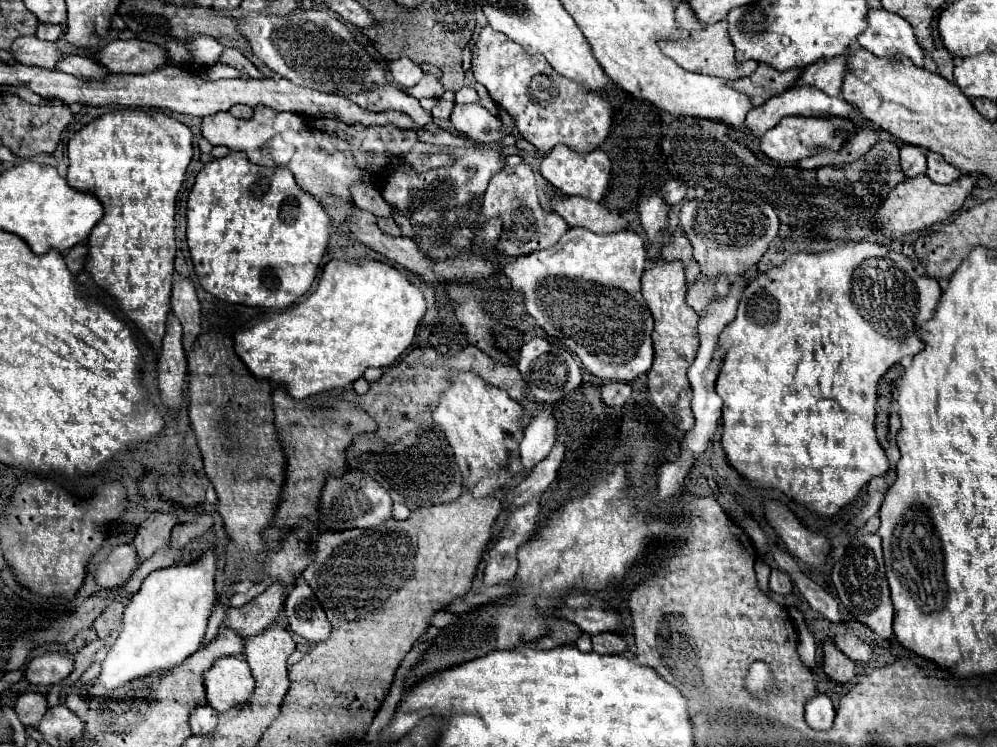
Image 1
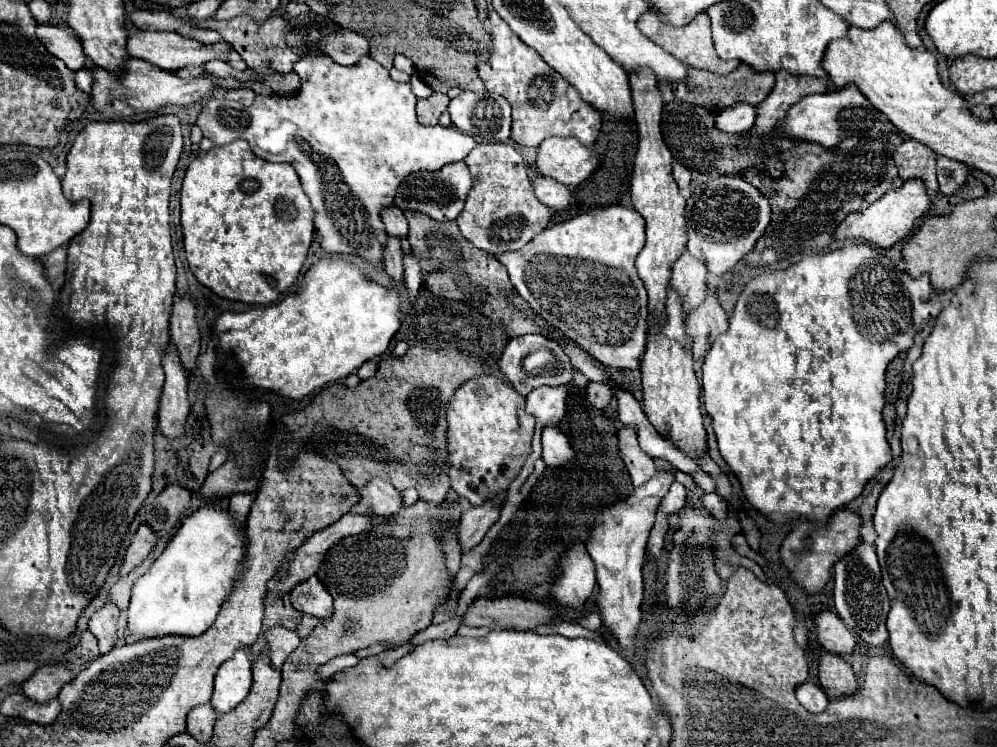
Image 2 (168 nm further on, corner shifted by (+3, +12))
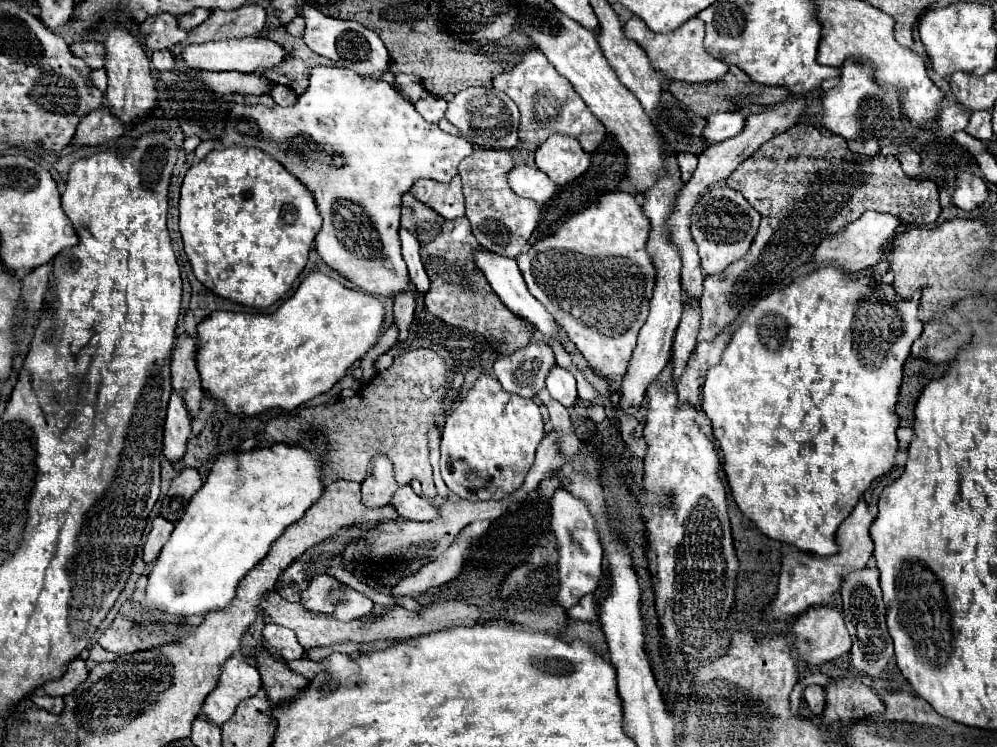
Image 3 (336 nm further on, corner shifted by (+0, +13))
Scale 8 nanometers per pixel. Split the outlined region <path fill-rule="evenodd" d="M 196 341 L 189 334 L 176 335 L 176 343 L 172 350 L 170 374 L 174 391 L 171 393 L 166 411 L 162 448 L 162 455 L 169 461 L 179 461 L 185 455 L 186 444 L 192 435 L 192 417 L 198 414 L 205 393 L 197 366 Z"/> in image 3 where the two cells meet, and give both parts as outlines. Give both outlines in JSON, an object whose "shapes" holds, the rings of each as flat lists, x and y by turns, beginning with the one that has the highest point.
{"shapes":[[[189,334,176,335,170,364,173,389,184,393,185,405,190,417,198,414,205,393,197,366,196,341]],[[173,391,166,411,162,455,169,461,182,459,191,435,192,417,185,405,184,393]]]}

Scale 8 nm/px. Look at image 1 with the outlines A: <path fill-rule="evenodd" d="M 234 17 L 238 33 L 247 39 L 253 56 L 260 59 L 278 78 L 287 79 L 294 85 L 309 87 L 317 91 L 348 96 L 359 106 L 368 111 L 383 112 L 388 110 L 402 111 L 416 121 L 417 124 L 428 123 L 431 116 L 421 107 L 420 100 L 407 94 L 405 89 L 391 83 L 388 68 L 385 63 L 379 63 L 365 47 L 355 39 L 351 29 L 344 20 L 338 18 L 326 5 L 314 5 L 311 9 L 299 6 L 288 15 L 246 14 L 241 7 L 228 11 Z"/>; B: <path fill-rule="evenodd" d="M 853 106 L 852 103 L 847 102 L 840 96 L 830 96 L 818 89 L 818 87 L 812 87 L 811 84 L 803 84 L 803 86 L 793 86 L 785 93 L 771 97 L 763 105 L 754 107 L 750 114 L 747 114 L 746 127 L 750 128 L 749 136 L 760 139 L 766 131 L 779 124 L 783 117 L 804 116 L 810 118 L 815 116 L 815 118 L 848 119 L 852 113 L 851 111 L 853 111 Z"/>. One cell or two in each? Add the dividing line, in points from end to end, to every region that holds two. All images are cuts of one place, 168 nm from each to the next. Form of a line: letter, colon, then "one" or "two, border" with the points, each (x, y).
A: two, border (389, 81), (381, 86), (362, 89), (349, 97)
B: one

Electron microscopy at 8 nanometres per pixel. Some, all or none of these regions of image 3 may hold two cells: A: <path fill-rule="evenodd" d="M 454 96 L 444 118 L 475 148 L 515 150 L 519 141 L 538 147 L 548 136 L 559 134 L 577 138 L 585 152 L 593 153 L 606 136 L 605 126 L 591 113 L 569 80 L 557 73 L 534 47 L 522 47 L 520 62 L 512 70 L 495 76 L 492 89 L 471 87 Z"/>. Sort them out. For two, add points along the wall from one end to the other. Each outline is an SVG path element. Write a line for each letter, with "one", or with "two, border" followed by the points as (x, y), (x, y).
A: two, border (492, 89), (502, 91), (516, 105), (519, 113), (517, 136), (520, 140)

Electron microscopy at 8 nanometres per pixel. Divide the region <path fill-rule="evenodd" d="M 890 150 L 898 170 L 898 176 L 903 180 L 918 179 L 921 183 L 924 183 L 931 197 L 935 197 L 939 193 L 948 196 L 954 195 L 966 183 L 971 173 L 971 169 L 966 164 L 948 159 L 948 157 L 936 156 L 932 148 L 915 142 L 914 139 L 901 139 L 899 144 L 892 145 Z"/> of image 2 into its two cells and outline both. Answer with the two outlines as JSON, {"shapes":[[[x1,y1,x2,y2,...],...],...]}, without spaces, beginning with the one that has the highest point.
{"shapes":[[[906,138,901,139,899,144,892,145,890,150,901,179,918,179,926,186,929,196,935,197,939,194,937,156,932,148]],[[937,156,937,181,939,193,954,195,966,183,971,169,960,161,948,159,948,157]]]}

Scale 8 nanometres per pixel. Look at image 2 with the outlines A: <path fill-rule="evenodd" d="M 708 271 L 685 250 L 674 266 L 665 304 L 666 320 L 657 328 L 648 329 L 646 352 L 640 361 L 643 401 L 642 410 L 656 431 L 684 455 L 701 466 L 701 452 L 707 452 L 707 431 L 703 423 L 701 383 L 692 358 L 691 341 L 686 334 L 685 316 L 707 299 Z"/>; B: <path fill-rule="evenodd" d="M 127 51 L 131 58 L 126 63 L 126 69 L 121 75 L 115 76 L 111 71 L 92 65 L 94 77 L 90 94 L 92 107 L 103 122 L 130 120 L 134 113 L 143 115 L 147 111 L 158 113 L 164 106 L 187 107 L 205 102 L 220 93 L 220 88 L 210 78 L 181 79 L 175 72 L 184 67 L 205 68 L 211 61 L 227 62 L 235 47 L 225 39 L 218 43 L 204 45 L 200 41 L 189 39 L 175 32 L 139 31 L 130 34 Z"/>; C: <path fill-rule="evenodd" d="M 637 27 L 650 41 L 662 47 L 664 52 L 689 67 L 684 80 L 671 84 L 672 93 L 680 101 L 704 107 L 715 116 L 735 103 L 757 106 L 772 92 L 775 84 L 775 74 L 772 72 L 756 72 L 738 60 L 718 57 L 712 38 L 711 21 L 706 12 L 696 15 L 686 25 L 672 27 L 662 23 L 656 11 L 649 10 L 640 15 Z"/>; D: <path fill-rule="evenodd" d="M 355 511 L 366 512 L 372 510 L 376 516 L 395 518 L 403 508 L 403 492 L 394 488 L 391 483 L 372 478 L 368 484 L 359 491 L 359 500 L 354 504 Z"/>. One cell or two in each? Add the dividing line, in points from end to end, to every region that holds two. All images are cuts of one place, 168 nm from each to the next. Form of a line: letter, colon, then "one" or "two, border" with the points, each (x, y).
A: two, border (671, 288), (677, 292), (680, 298), (681, 311), (685, 315)
B: two, border (131, 58), (143, 58), (174, 72)
C: two, border (740, 63), (726, 74), (718, 74), (699, 68), (689, 68)
D: one

